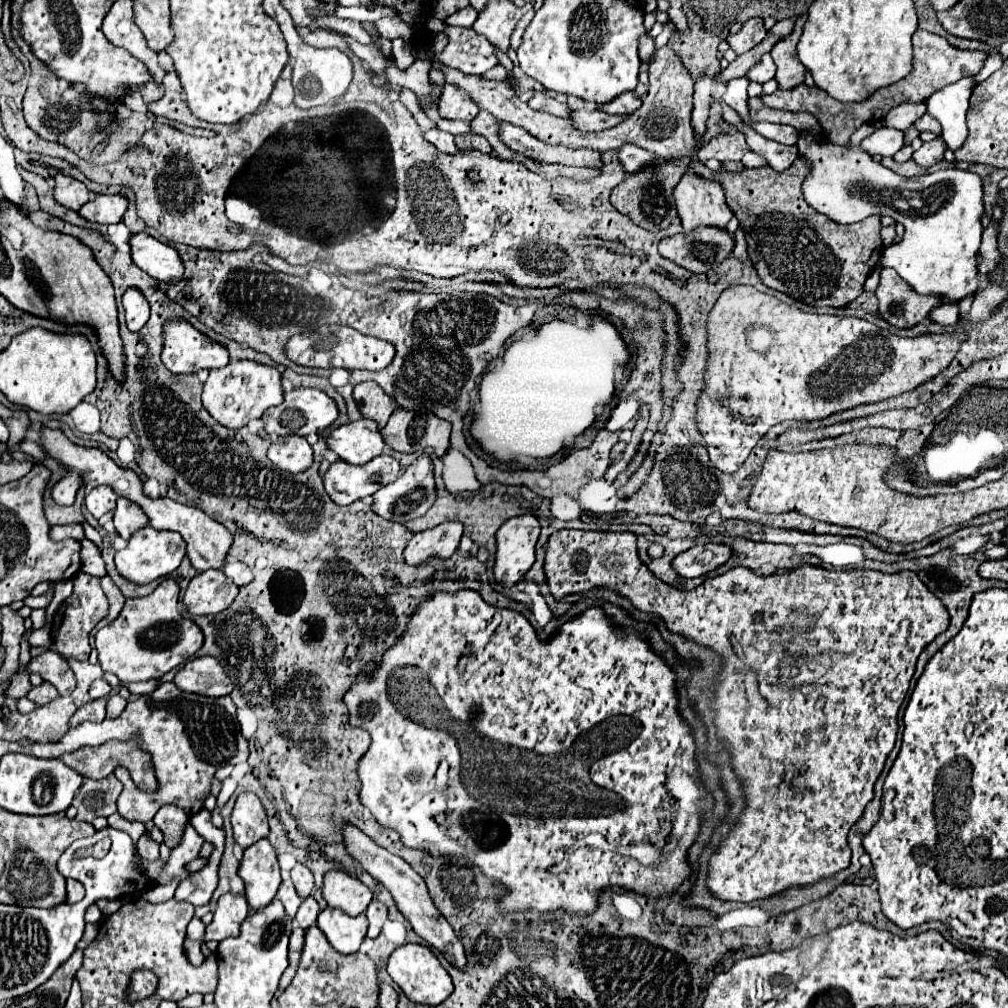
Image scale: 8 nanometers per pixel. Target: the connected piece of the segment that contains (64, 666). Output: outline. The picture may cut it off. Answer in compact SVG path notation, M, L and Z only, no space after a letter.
M43 651L39 657L33 657L27 663L29 673L39 673L45 681L55 685L59 695L70 695L76 687L75 675L67 663L57 651Z

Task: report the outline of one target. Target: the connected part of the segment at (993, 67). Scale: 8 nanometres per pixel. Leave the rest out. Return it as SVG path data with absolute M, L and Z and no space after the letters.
M993 53L993 55L989 55L987 57L987 61L985 61L985 67L983 67L983 71L979 71L977 73L977 83L981 83L983 79L987 79L991 73L995 73L997 69L1001 69L1001 65L1005 63L1005 57L1001 55L1001 53Z

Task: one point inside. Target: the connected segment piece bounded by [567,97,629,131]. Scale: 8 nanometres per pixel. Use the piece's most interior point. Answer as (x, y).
(593, 120)

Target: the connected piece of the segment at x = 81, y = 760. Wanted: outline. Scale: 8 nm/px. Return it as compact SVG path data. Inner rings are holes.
M133 737L127 739L127 741L107 741L107 743L99 745L99 747L81 747L77 751L73 751L73 753L61 755L61 761L67 763L69 767L73 767L83 777L89 777L89 779L103 779L103 777L111 775L117 765L125 765L129 769L135 785L141 791L157 791L157 787L159 787L159 781L155 779L155 769L153 769L151 755L147 751L143 751Z

